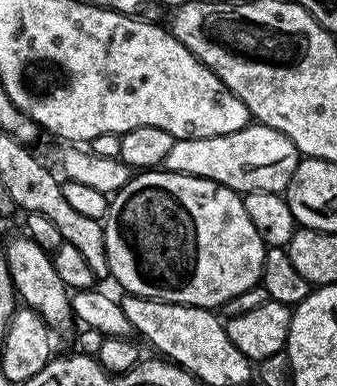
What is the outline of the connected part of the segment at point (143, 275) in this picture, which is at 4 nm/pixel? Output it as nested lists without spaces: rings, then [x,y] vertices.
[[[144,170],[133,175],[131,180],[122,186],[120,191],[109,199],[108,213],[102,221],[104,226],[104,237],[106,238],[106,262],[108,263],[108,276],[116,279],[130,296],[141,296],[151,300],[161,300],[171,304],[189,304],[195,308],[206,308],[216,310],[223,306],[230,298],[242,294],[242,290],[250,290],[260,283],[262,266],[264,265],[264,254],[266,245],[264,240],[254,230],[254,222],[250,222],[250,214],[246,214],[246,206],[241,193],[224,184],[219,184],[206,178],[187,176],[181,172],[166,172],[163,170]]]

